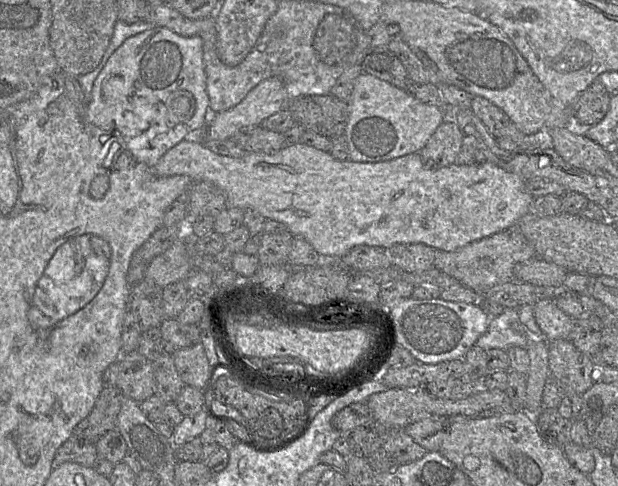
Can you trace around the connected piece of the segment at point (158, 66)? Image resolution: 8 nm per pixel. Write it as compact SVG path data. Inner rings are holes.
M154 27L152 29L146 30L139 34L136 34L132 37L126 39L110 56L106 62L104 68L101 70L92 88L91 99L86 105L86 120L91 124L99 127L102 130L108 131L107 135L118 135L118 138L124 140L128 148L131 148L131 151L149 168L153 169L159 159L172 147L174 147L179 142L183 141L184 138L198 130L203 129L210 120L211 109L209 107L209 97L206 91L206 74L204 71L204 62L203 62L203 41L199 36L185 37L181 36L169 28L166 27ZM175 91L189 91L195 98L195 112L192 117L186 121L180 122L178 124L171 123L168 120L168 110L165 105L165 102L170 95L170 93Z

